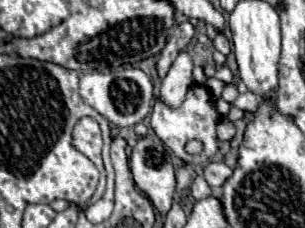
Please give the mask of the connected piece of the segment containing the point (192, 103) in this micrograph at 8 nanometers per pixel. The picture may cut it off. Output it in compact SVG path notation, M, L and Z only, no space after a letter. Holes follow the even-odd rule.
M190 86L188 90L188 96L184 100L184 104L180 108L168 108L162 100L158 100L154 104L154 110L152 110L152 116L150 116L150 124L152 124L152 130L156 132L156 136L178 156L182 158L184 162L190 162L190 164L208 164L210 158L216 154L216 150L220 148L220 140L216 138L216 124L220 122L220 116L214 108L214 98L212 94L204 88L204 86ZM190 140L200 140L202 142L202 152L200 154L186 154L184 146L186 142Z

